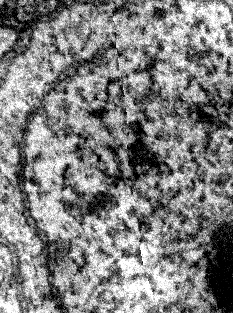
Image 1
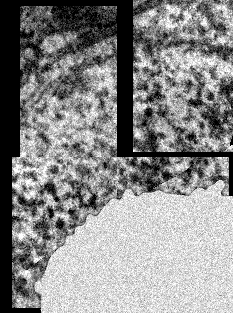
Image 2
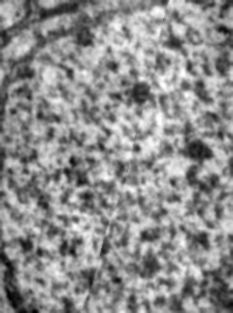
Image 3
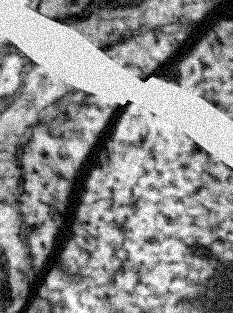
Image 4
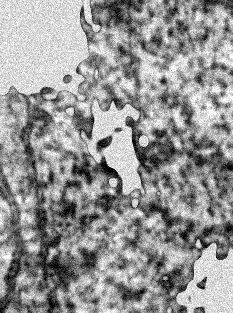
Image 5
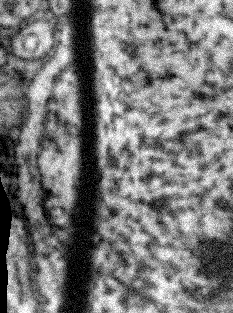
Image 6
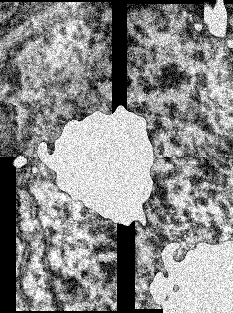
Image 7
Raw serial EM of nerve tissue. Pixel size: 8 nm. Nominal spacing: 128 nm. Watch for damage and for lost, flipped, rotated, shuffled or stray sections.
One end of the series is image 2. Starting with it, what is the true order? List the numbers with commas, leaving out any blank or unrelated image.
2, 7, 3, 6, 4, 5, 1

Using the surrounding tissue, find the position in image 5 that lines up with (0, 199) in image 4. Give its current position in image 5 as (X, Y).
(4, 145)

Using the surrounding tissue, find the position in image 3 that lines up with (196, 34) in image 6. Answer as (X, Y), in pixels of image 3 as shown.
(207, 40)

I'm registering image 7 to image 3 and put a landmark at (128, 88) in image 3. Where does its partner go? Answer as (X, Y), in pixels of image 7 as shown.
(134, 87)

